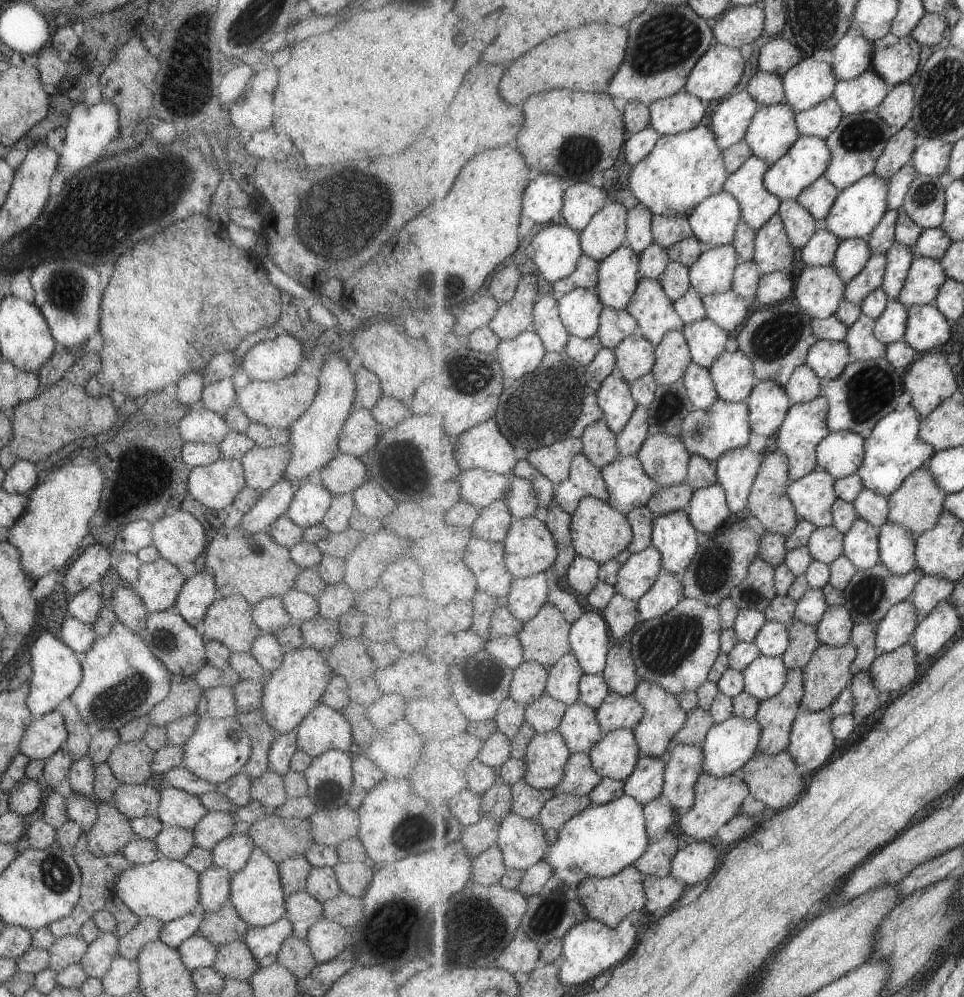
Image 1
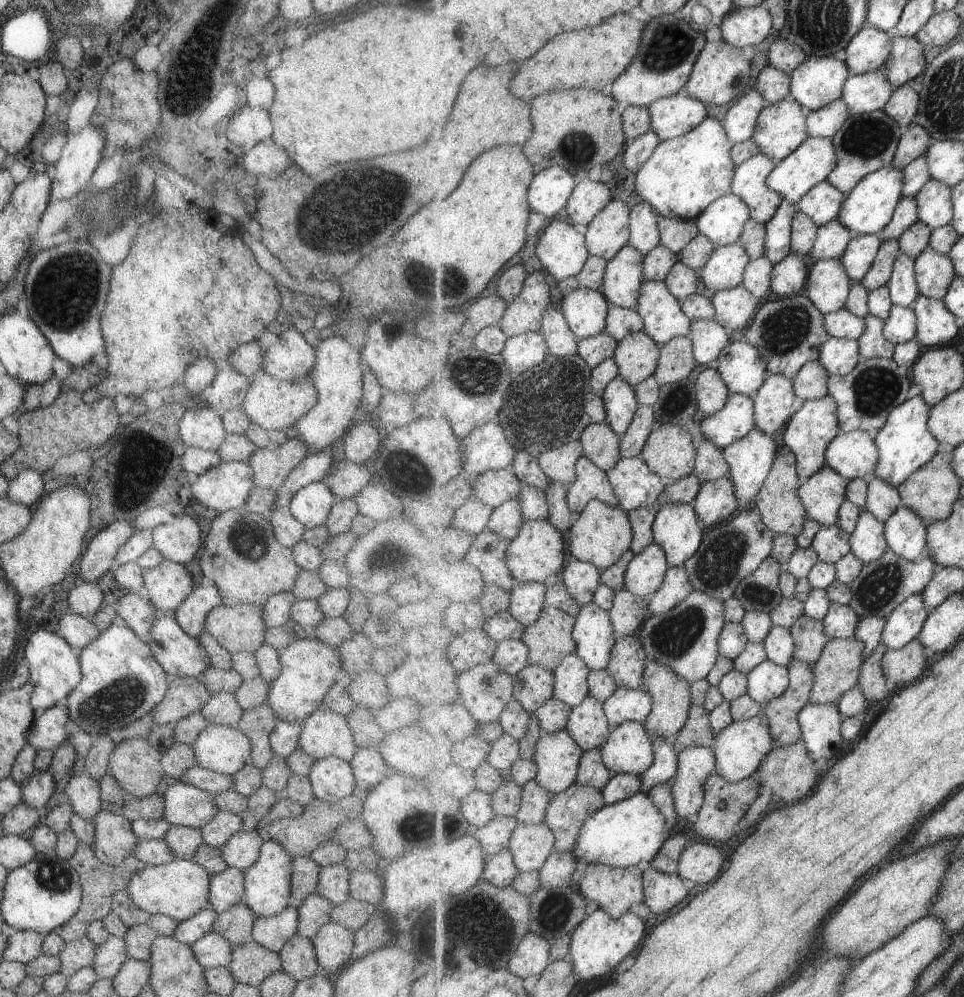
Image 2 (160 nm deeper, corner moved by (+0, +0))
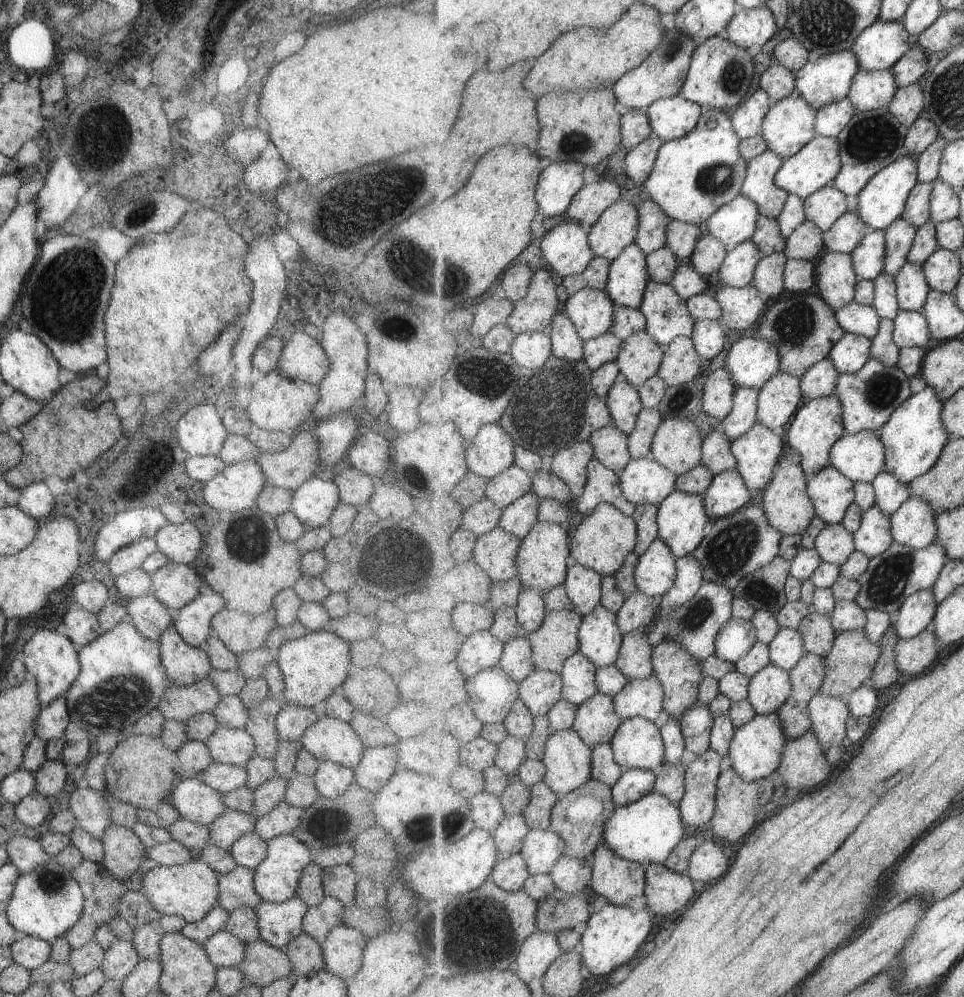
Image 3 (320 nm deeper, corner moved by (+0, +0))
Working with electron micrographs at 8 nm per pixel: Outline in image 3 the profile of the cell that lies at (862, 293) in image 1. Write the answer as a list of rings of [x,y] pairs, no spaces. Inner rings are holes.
[[[902,217],[887,228],[885,232],[887,242],[885,274],[895,277],[903,269],[903,266],[907,265],[917,230],[917,226],[913,226],[911,222]]]

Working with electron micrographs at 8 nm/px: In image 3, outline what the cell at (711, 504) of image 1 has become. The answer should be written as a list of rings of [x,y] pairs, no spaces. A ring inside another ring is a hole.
[[[729,470],[714,476],[709,490],[703,494],[703,502],[711,520],[716,521],[736,514],[753,497],[743,476],[737,470]]]

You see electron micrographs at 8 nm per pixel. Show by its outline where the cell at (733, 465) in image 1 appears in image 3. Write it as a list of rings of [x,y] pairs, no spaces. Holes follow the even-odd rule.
[[[761,423],[732,442],[731,452],[737,458],[737,472],[743,476],[747,488],[754,495],[770,485],[781,461],[783,448],[783,438]]]

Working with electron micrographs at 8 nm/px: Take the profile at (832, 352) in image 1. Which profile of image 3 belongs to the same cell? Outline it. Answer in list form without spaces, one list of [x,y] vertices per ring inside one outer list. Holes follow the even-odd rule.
[[[846,333],[829,354],[840,374],[859,372],[872,357],[871,339],[851,333]]]

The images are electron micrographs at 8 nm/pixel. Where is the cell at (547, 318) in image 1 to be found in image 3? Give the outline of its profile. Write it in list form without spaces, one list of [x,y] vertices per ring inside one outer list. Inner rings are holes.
[[[565,313],[555,314],[553,324],[547,332],[551,338],[554,357],[570,362],[585,359],[584,341],[575,324]]]

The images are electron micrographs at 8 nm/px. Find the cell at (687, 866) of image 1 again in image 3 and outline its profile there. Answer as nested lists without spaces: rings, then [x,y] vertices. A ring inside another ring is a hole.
[[[712,840],[704,841],[689,860],[688,876],[695,882],[713,882],[725,876],[729,858],[721,846]]]

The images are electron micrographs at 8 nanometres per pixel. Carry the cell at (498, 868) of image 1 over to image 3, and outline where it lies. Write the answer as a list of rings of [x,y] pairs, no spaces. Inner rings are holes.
[[[521,854],[509,856],[507,859],[499,860],[490,880],[505,891],[523,891],[525,882],[531,876],[527,867],[527,862]]]

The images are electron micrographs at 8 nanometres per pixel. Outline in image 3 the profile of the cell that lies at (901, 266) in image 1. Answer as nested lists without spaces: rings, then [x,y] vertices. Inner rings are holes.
[[[908,261],[906,266],[894,277],[900,309],[923,313],[931,288],[919,264]]]

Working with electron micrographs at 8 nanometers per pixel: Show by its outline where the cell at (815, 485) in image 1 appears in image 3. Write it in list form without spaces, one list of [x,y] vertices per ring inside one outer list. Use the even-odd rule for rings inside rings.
[[[829,467],[808,481],[807,494],[817,517],[827,525],[841,524],[847,510],[855,504],[855,483],[837,468]]]

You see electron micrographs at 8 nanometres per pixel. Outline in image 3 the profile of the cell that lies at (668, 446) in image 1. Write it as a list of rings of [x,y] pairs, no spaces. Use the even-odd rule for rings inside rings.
[[[689,418],[665,419],[653,438],[651,458],[679,476],[694,470],[703,457],[703,438],[697,422]]]

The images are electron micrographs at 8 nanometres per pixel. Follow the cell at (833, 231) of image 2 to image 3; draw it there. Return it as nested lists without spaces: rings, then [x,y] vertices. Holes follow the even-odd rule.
[[[852,207],[850,211],[843,214],[842,218],[839,218],[838,222],[824,232],[823,242],[827,252],[852,254],[853,250],[859,246],[859,242],[870,231],[869,226],[861,220],[861,216]]]

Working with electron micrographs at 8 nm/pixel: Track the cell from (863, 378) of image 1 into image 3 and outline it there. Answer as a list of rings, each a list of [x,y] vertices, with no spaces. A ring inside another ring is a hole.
[[[874,357],[857,373],[841,373],[835,395],[842,402],[843,422],[847,434],[865,430],[879,432],[883,426],[886,426],[895,410],[898,410],[913,395],[908,379],[898,366],[895,368],[884,366],[883,362]]]

